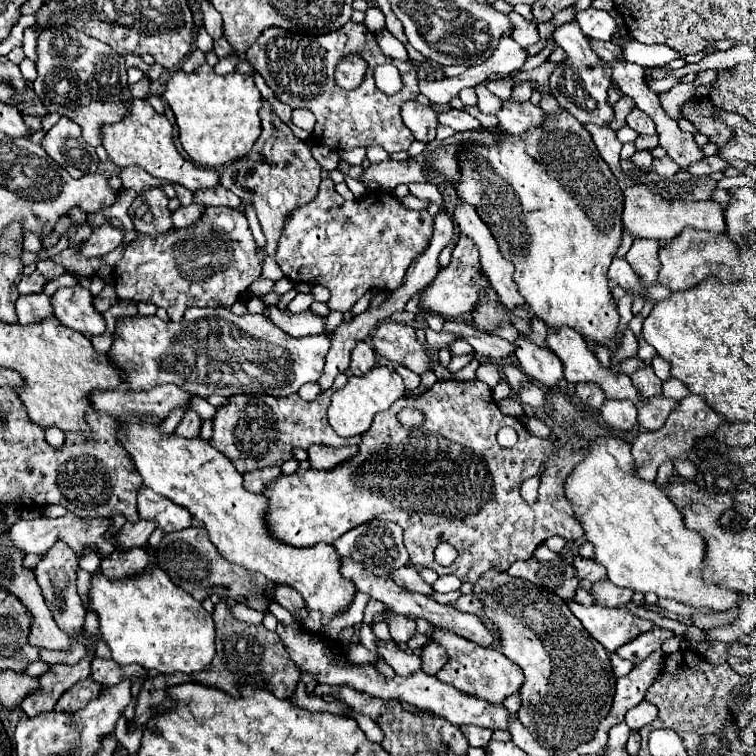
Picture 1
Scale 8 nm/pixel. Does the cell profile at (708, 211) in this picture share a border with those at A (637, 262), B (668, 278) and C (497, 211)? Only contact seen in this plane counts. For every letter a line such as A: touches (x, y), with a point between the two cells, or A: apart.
A: touches (647, 238)
B: touches (695, 228)
C: touches (622, 209)

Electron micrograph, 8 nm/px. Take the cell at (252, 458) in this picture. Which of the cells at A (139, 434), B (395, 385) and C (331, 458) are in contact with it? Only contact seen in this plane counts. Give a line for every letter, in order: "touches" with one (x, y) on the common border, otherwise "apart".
A: touches (225, 456)
B: touches (327, 415)
C: touches (333, 446)

